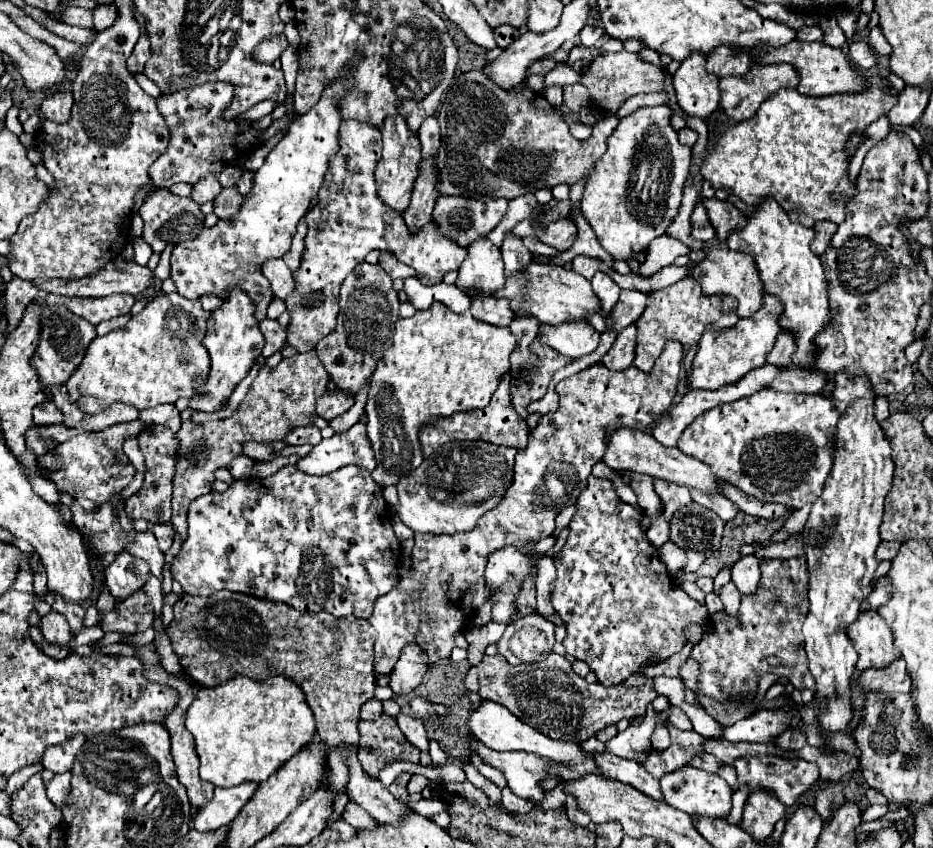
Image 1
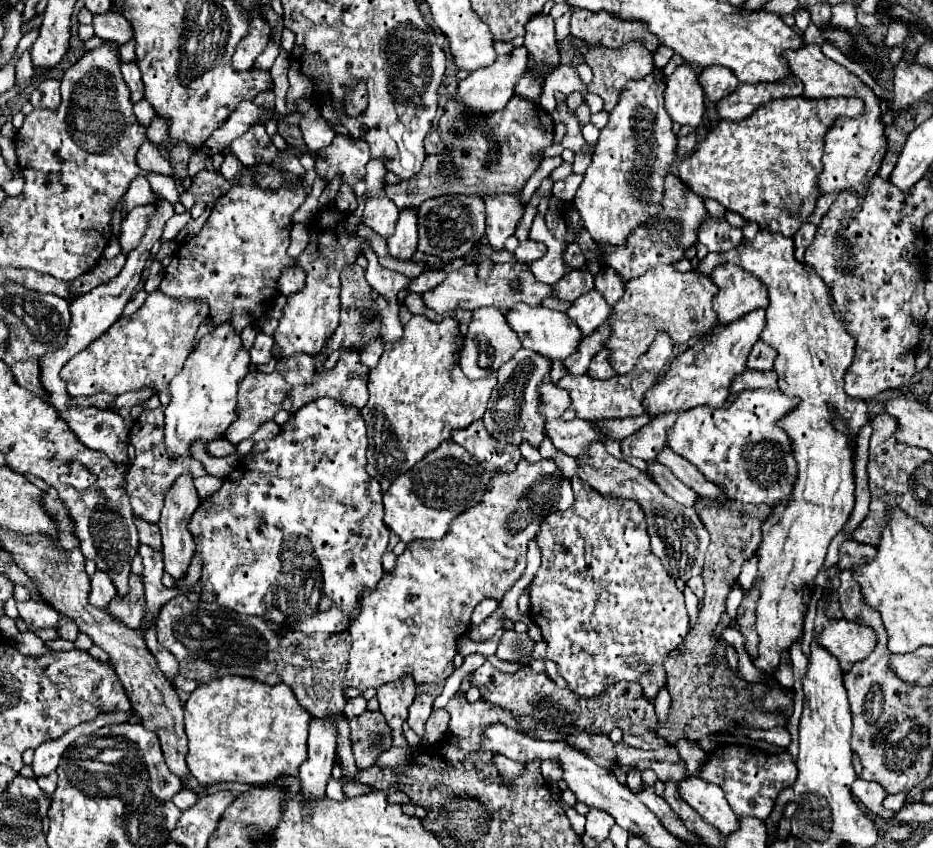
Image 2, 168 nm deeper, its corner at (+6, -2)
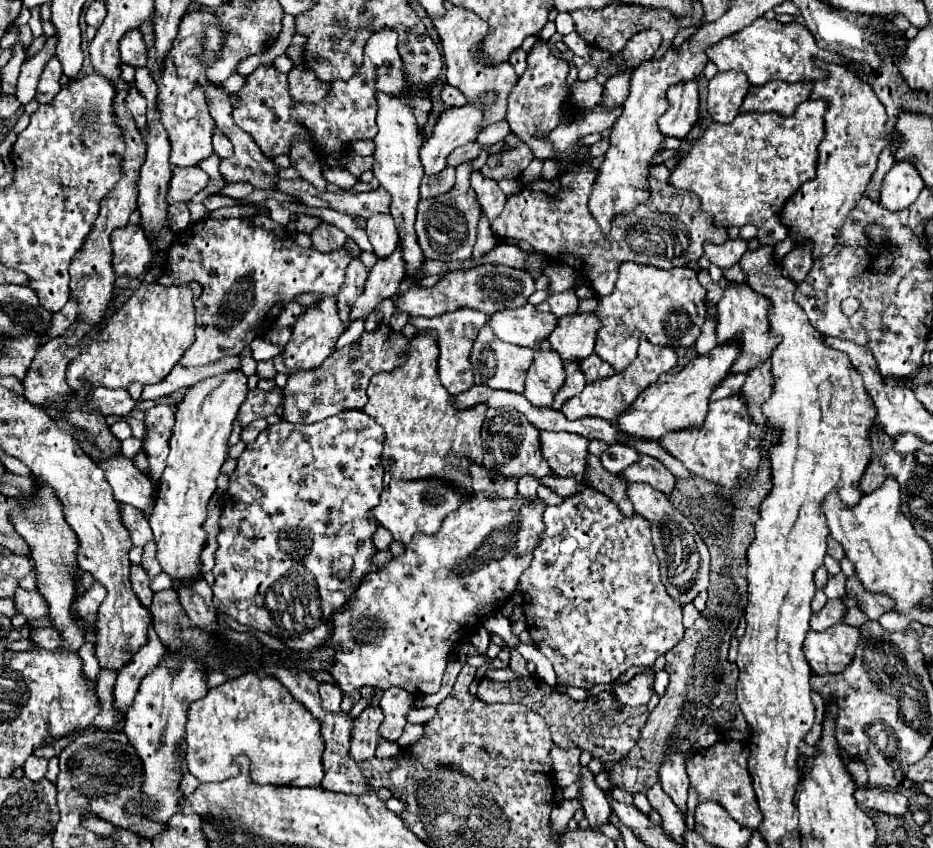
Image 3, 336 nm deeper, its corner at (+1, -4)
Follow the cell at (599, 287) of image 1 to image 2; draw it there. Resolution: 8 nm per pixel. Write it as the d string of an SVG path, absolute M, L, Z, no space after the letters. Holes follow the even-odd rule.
M594 289L578 297L566 311L566 315L582 329L582 337L594 333L608 319L608 313L610 313L610 305Z

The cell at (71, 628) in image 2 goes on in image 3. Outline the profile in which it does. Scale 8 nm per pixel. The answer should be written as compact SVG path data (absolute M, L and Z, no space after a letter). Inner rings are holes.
M37 627L31 633L31 639L43 649L57 649L63 643L63 635L59 635L57 629L53 629L53 627Z

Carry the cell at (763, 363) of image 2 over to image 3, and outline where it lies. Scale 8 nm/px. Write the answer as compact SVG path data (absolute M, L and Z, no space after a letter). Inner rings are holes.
M765 359L757 367L749 371L745 387L741 389L743 395L749 395L749 411L753 411L753 419L765 423L763 415L763 401L771 397L773 391L773 373L771 373L771 359Z

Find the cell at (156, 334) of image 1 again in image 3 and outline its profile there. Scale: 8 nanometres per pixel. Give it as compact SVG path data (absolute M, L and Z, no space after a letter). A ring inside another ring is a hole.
M195 283L189 285L151 285L135 289L133 297L119 307L101 329L101 335L93 337L93 343L85 347L85 355L73 359L67 371L67 385L71 391L85 387L127 389L131 383L159 383L169 375L181 355L195 343Z

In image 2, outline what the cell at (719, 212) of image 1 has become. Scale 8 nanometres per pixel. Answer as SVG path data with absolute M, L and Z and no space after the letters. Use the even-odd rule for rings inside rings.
M708 219L698 231L698 241L712 253L730 251L742 243L742 229L736 229L726 221L716 223L714 219Z

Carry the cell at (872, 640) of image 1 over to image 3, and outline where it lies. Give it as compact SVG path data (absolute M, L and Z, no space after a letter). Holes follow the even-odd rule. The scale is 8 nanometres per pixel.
M839 623L825 631L809 631L805 637L805 655L817 675L843 671L855 655L861 631L857 627Z

